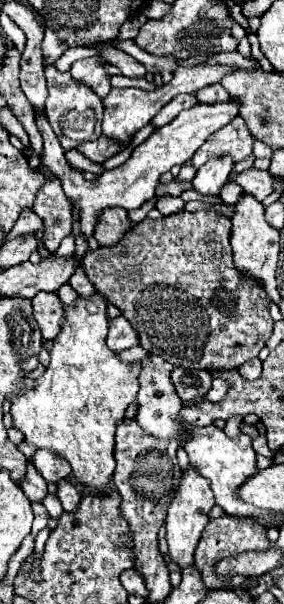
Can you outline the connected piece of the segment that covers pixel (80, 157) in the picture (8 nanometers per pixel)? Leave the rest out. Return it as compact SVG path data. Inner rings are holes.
M69 151L69 153L67 153L67 161L69 161L69 165L71 165L73 169L77 169L77 171L91 171L91 173L95 173L95 175L101 175L101 173L105 171L103 165L93 163L93 161L87 159L81 151Z

